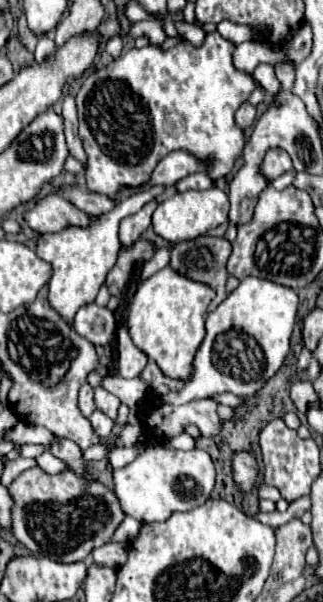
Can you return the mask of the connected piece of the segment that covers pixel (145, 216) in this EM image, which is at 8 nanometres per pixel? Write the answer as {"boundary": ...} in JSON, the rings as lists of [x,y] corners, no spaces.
{"boundary":[[[151,200],[147,202],[137,214],[133,216],[127,216],[123,222],[121,222],[121,228],[119,228],[119,238],[121,238],[121,244],[125,250],[133,248],[135,242],[141,238],[141,234],[151,226],[151,216],[157,208],[157,202]]]}

